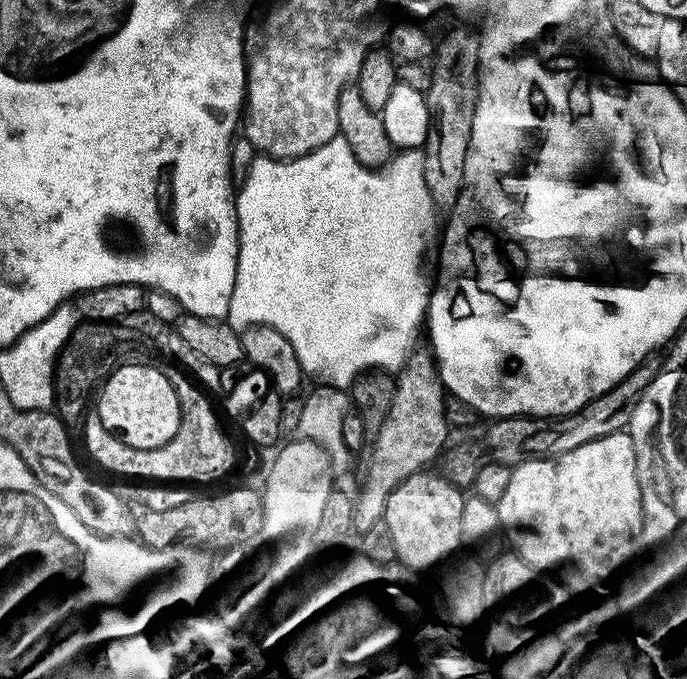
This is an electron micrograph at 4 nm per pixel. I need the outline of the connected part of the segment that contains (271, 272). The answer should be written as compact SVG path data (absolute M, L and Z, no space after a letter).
M335 139L326 142L326 146L318 146L297 160L273 160L271 156L261 156L258 166L247 181L246 191L242 196L242 227L244 229L244 249L242 262L238 270L238 278L234 286L232 301L226 313L228 319L245 326L252 321L266 322L278 334L286 334L290 346L294 346L294 354L298 354L298 362L302 366L305 377L312 376L321 385L339 390L351 389L361 376L373 371L383 370L395 373L408 363L409 356L417 347L416 339L421 339L422 325L426 320L430 280L424 277L424 247L428 244L428 232L436 228L438 209L430 198L430 190L426 190L426 178L422 178L424 154L420 150L404 150L393 155L388 163L375 170L362 166L358 158L354 158L354 150L345 140Z

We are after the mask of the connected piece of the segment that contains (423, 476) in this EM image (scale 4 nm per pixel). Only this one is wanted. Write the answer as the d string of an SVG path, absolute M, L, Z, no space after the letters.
M432 471L414 473L398 485L390 498L386 498L383 522L390 528L396 559L416 572L424 572L427 568L442 563L464 544L462 512L465 493L460 493L463 491L439 471Z

